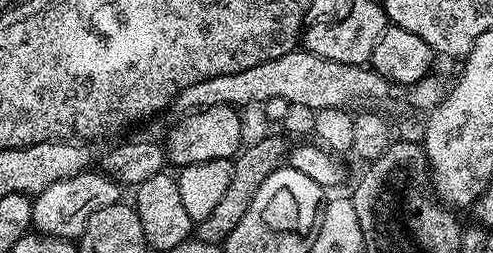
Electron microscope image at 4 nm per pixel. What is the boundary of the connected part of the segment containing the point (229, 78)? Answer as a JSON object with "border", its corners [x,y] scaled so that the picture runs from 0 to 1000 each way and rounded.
{"border":[[[625,202],[576,209],[558,233],[542,233],[501,281],[436,296],[404,328],[387,328],[355,391],[361,451],[391,447],[438,415],[513,415],[552,387],[582,391],[586,407],[615,407],[633,431],[692,427],[712,419],[714,399],[773,399],[781,383],[785,324],[755,265],[740,257],[698,257],[671,233],[655,233]]]}

